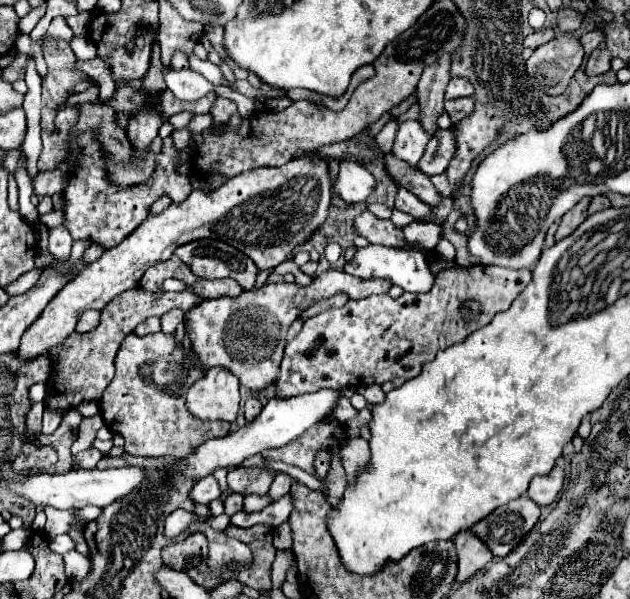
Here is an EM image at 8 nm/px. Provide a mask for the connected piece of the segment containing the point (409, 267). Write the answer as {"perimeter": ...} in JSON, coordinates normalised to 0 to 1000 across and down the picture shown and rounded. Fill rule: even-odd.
{"perimeter":[[[583,409],[583,412],[567,416],[560,432],[548,439],[544,452],[573,466],[617,462],[624,476],[633,476],[640,486],[649,486],[649,489],[678,489],[690,469],[690,462],[681,452],[681,436],[675,422],[649,419],[649,416],[624,416],[624,412],[608,412],[608,409]]]}

